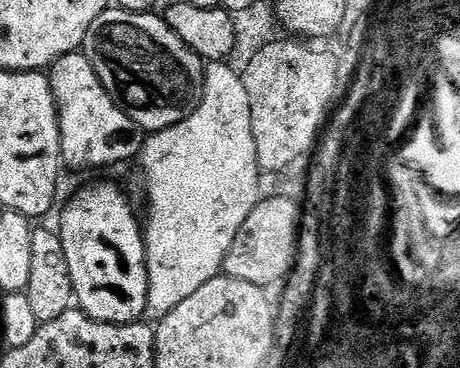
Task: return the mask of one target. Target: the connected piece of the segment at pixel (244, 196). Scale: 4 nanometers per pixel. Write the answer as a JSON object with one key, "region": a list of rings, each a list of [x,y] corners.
{"region":[[[225,61],[208,62],[199,107],[175,127],[150,134],[140,151],[140,161],[146,177],[145,189],[149,192],[149,222],[146,220],[143,225],[149,276],[148,312],[160,319],[175,311],[183,299],[195,295],[203,283],[211,283],[211,279],[224,270],[227,251],[231,251],[239,227],[247,223],[247,215],[251,215],[259,200],[257,188],[263,174],[259,170],[254,131],[251,129],[250,99],[240,72]]]}

